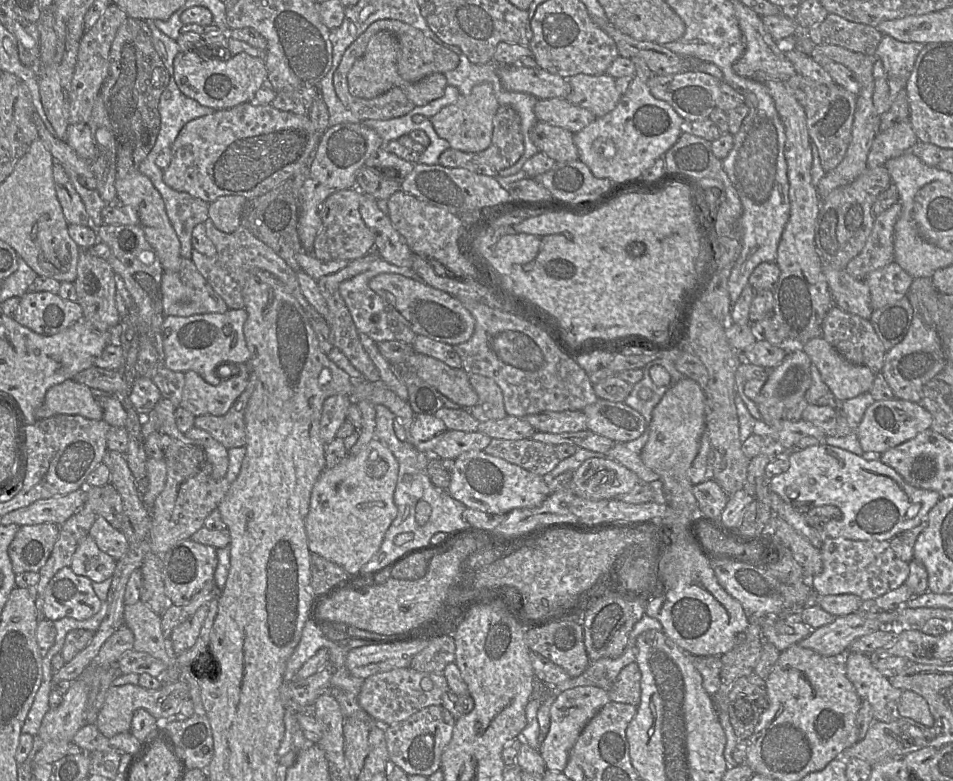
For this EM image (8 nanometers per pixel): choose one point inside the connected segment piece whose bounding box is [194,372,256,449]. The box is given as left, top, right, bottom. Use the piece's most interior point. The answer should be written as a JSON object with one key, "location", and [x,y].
{"location":[229,429]}

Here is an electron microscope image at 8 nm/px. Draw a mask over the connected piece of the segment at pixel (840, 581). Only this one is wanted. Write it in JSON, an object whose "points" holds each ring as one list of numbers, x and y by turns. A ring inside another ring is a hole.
{"points":[[843,537,823,539,820,548,823,570,809,578,815,596,854,594,864,603,872,603,878,597,905,584,909,562,899,559,889,541,860,541]]}

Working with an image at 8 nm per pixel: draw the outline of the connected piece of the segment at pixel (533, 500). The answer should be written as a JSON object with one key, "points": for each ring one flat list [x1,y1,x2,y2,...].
{"points":[[467,451,454,460,448,493,466,508,507,515,516,508,535,508,550,495,543,477,482,451]]}

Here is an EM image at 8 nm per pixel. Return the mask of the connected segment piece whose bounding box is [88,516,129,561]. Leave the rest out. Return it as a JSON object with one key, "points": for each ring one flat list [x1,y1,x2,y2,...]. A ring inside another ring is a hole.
{"points":[[97,516,89,533,98,548,114,560,121,559,129,548,129,542,121,530,114,528,105,518]]}

